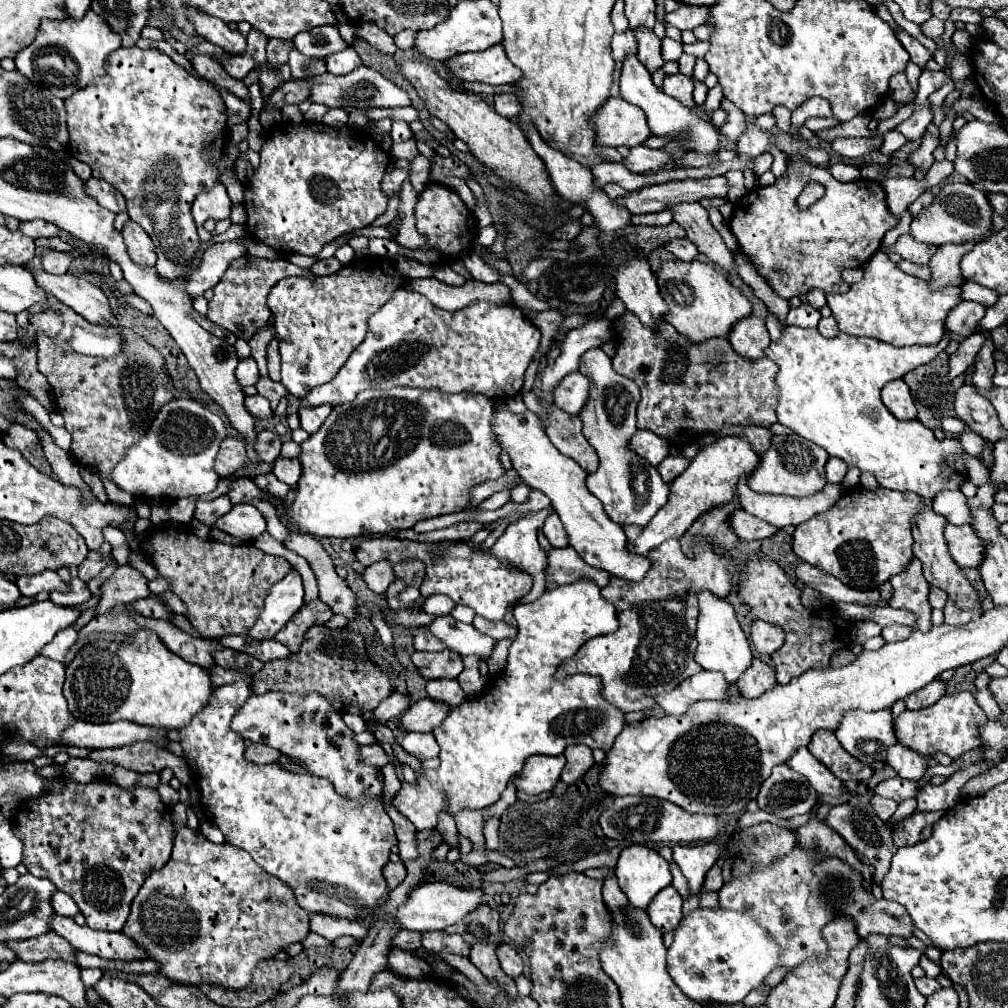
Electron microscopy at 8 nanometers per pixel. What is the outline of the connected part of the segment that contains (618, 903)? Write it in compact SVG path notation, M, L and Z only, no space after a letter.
M613 872L607 874L605 880L603 880L603 900L611 908L625 908L625 906L629 906L627 896L621 892L621 888L619 888L617 878L615 878Z

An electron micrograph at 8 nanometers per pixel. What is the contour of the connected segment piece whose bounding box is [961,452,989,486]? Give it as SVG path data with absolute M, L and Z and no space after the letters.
M963 452L961 460L963 460L965 466L967 466L969 480L971 480L975 486L985 484L985 480L989 478L989 470L987 470L987 468L985 468L985 466L975 458L975 456L971 456L971 454L967 454L967 452Z

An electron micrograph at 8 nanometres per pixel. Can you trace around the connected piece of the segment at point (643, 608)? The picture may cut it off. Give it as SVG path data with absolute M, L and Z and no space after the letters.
M671 538L647 554L651 570L641 582L611 576L609 586L601 588L601 594L617 608L619 630L587 640L573 658L559 666L555 680L579 672L597 676L601 678L601 694L607 702L615 704L621 712L637 712L655 706L653 698L657 694L669 692L685 678L701 672L701 666L693 660L697 648L695 624L699 616L697 592L701 588L713 588L713 594L727 598L735 586L733 576L737 578L741 574L749 558L741 550L741 542L729 554L721 554L703 538L693 544L693 554L693 558L685 556L679 538Z

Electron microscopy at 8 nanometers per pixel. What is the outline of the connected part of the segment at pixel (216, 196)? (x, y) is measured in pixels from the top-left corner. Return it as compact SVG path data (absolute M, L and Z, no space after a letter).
M215 182L213 190L203 192L195 198L191 206L191 214L197 222L197 226L203 226L205 220L223 220L231 214L231 200L227 196L227 190L221 182Z

